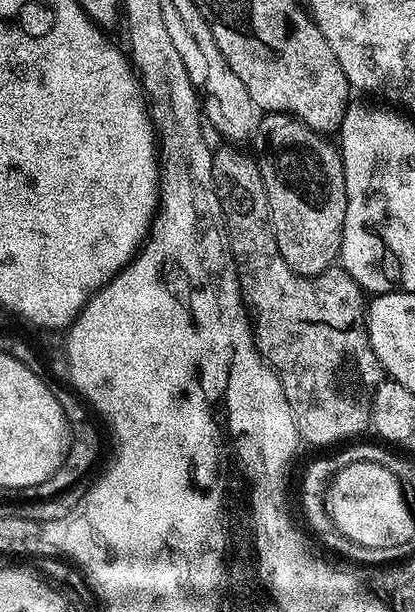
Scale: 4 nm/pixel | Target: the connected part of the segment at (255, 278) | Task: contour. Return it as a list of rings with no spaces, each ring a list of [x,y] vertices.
[[[222,145],[226,147],[217,148],[214,151],[214,160],[212,161],[212,173],[214,174],[214,192],[216,193],[216,197],[220,197],[220,209],[222,210],[222,222],[226,228],[226,241],[230,244],[230,256],[234,259],[234,264],[236,265],[236,273],[238,274],[238,280],[240,281],[240,289],[242,290],[242,302],[246,304],[246,310],[252,320],[252,326],[254,328],[254,343],[258,347],[258,352],[261,353],[262,358],[266,360],[267,363],[270,364],[271,369],[278,373],[278,380],[282,383],[282,392],[284,393],[284,397],[288,401],[288,405],[292,409],[292,417],[296,421],[296,429],[298,430],[299,436],[303,440],[306,439],[308,442],[311,443],[314,447],[326,447],[329,443],[338,443],[341,444],[343,441],[350,441],[353,440],[355,437],[353,435],[358,435],[361,433],[362,430],[369,428],[371,426],[371,407],[373,405],[374,399],[374,391],[377,390],[379,385],[384,380],[384,372],[382,369],[382,363],[376,357],[376,353],[372,349],[372,345],[370,344],[370,338],[368,337],[368,333],[366,332],[366,313],[368,310],[368,299],[367,296],[364,294],[361,285],[351,277],[349,273],[341,269],[331,269],[328,271],[321,271],[318,275],[298,275],[292,269],[288,269],[288,265],[284,261],[284,257],[280,257],[280,253],[278,252],[278,246],[274,243],[274,230],[270,227],[270,210],[268,209],[268,196],[266,196],[266,190],[264,189],[264,181],[260,177],[260,169],[258,168],[258,161],[257,158],[249,150],[241,151],[241,146],[238,145]]]

